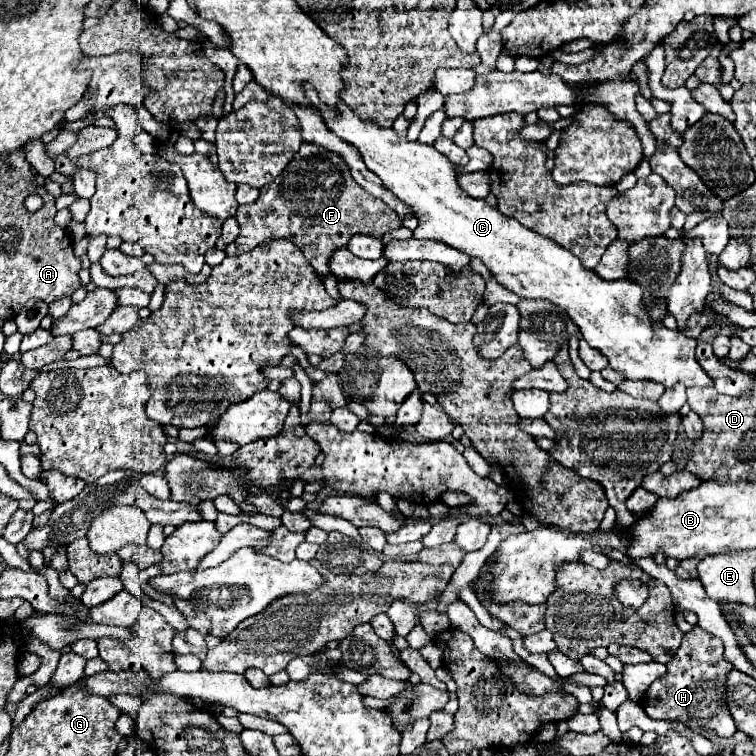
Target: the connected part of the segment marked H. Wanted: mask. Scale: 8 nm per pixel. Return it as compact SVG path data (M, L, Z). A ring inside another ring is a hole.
M695 627L685 633L681 647L675 657L667 663L665 677L657 679L643 697L645 713L651 719L669 719L683 721L689 727L701 727L703 731L713 731L717 737L733 737L737 731L733 717L727 709L725 699L725 679L733 669L729 661L723 657L723 643L717 637L711 637L703 629Z

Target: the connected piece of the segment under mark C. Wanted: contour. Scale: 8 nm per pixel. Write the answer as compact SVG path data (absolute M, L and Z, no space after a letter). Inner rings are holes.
M305 85L305 95L321 111L327 127L343 141L355 145L369 171L417 213L419 227L413 231L415 239L439 239L483 261L505 289L527 299L547 299L559 305L581 329L583 339L599 349L609 359L611 369L623 373L627 379L649 379L663 387L675 383L683 383L685 387L713 387L713 379L697 363L695 339L655 321L643 305L641 287L627 279L599 279L595 271L585 269L567 249L529 231L517 219L505 217L483 199L473 199L463 193L457 185L453 165L433 145L421 145L419 141L409 141L405 135L397 135L393 129L365 123L343 101L333 111L317 99L317 91L311 85Z

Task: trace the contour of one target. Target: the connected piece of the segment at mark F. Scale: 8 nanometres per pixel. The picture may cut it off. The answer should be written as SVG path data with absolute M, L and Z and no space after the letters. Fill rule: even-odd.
M303 143L297 157L285 167L285 173L265 185L255 203L239 205L235 217L241 233L225 249L229 257L243 255L265 239L285 237L303 249L319 279L331 273L329 259L337 249L349 243L349 237L365 233L381 239L385 233L401 227L401 217L381 199L365 193L365 189L353 181L339 155L313 143Z

